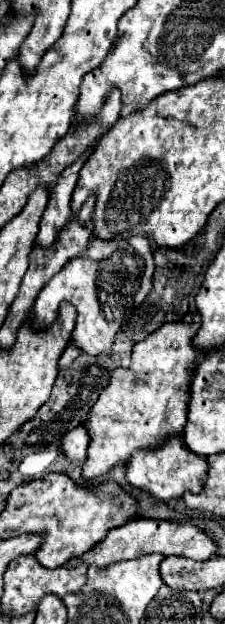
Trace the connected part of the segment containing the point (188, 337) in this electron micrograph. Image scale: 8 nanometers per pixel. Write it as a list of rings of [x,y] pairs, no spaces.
[[[172,321],[160,331],[136,343],[130,367],[114,371],[110,385],[100,393],[90,409],[90,419],[84,423],[92,431],[92,443],[84,463],[84,477],[98,477],[118,463],[126,463],[136,449],[154,449],[170,433],[180,433],[188,415],[190,383],[196,367],[196,357],[204,349],[192,343],[200,323]]]

